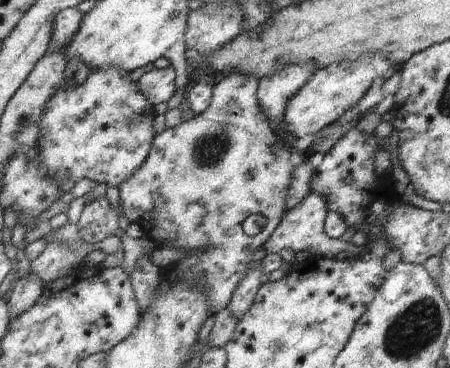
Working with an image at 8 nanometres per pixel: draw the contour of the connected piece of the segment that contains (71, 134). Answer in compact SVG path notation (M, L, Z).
M115 66L106 70L93 70L81 85L64 85L50 99L40 124L42 127L40 146L44 164L63 181L91 179L99 184L106 183L119 188L122 181L146 162L156 138L153 129L155 116L154 105L142 91L139 91L138 82L131 81L129 72Z

